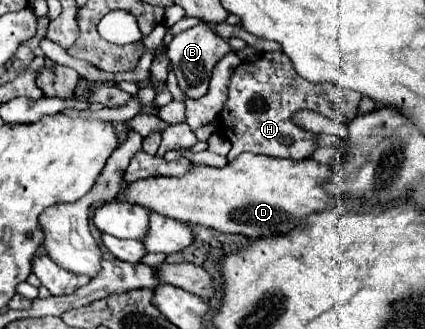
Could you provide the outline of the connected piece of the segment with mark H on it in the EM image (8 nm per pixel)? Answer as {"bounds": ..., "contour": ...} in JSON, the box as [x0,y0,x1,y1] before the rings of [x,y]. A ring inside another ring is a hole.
{"bounds":[217,52,361,160],"contour":[[[263,52],[253,62],[241,62],[229,80],[227,100],[217,116],[219,134],[231,142],[227,154],[229,160],[237,158],[241,152],[265,154],[273,158],[305,160],[315,150],[317,134],[309,134],[291,122],[291,114],[297,110],[315,110],[337,122],[351,122],[357,116],[361,94],[345,90],[337,84],[323,82],[313,84],[305,78],[293,74],[293,66],[283,52]]]}

